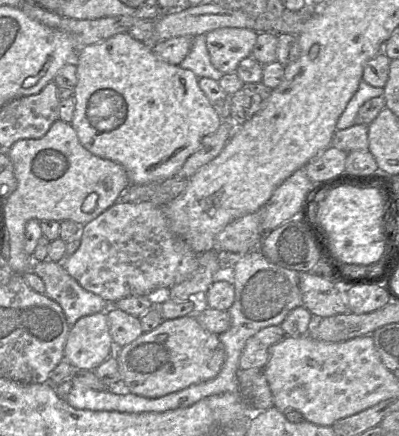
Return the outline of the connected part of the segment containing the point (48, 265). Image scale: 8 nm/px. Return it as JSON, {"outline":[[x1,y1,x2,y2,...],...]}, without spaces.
{"outline":[[33,261,32,272,44,282,45,295,61,306,70,328,80,318,109,308,106,300,82,288,67,273,62,262]]}

